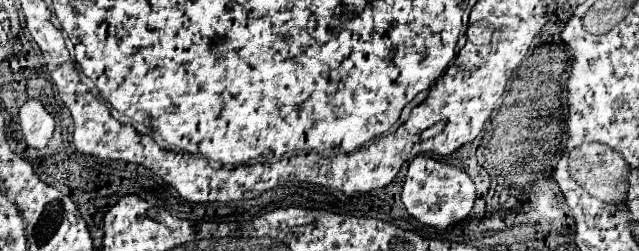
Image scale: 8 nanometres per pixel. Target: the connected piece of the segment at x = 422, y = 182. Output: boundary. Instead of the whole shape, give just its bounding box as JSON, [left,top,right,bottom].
[402,155,476,229]

